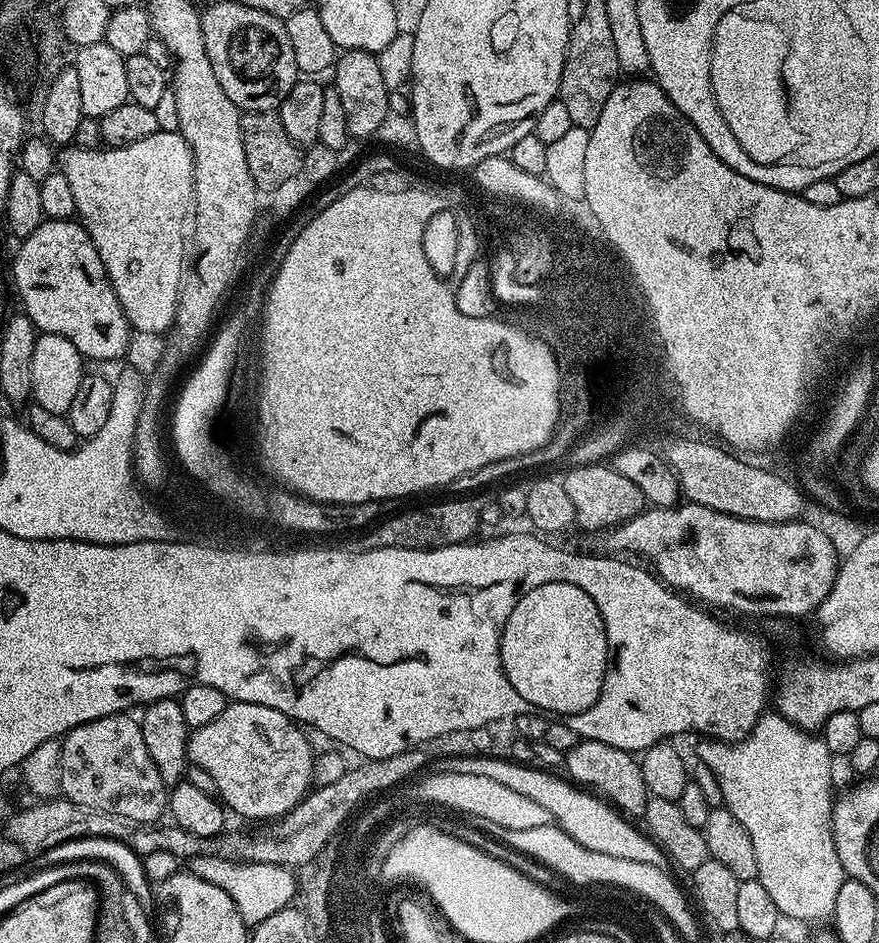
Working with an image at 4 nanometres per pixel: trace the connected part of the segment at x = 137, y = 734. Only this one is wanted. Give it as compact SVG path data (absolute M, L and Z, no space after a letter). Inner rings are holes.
M121 714L118 716L98 718L85 724L79 724L77 728L71 728L71 730L64 733L60 745L60 749L62 750L62 782L60 783L60 792L62 793L63 799L74 802L80 808L87 808L93 812L118 814L122 818L130 818L134 822L142 822L143 824L155 824L165 815L168 806L169 789L164 785L162 778L158 774L158 766L154 766L154 762L150 758L150 750L146 750L146 741L142 738L142 730L140 729L139 723L135 719L131 720L130 717L131 715Z

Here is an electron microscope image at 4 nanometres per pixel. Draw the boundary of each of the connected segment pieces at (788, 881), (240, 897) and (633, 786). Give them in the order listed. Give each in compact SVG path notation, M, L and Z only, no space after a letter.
M775 710L765 711L754 726L752 733L745 740L729 742L727 740L704 738L699 743L700 745L696 748L697 754L700 755L697 756L699 763L710 766L710 770L714 770L714 778L718 778L718 786L722 786L723 807L728 808L730 814L734 814L734 818L738 818L738 822L742 822L742 826L746 826L746 834L750 834L750 838L754 842L754 854L758 857L756 879L762 882L762 886L766 886L766 894L770 894L770 898L774 898L774 906L780 912L781 917L788 919L789 916L792 920L826 919L827 921L835 910L835 899L838 897L839 887L846 879L844 867L838 858L838 850L834 846L834 834L832 833L832 806L834 803L834 795L832 796L832 763L834 763L834 757L832 751L825 746L823 739L794 726Z
M195 856L190 861L190 870L206 882L214 882L218 890L226 890L249 926L266 922L270 914L278 914L278 910L289 907L297 899L297 877L293 869L283 868L281 864L241 864L226 858Z
M581 739L580 743L574 745L566 753L563 767L566 772L568 770L567 775L579 787L591 790L595 795L611 804L613 808L623 813L625 817L643 817L646 802L650 797L646 782L642 782L640 761L633 753L618 750L618 746L606 746L606 742Z

